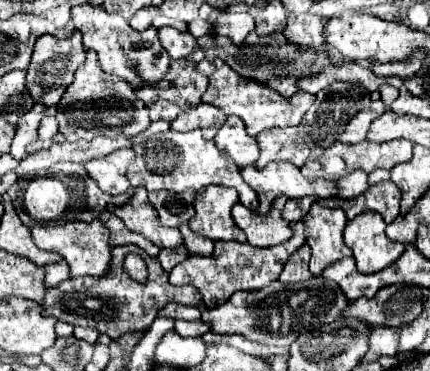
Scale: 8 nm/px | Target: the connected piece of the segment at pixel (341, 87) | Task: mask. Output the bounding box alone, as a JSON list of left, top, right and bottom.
[258,82,370,168]

